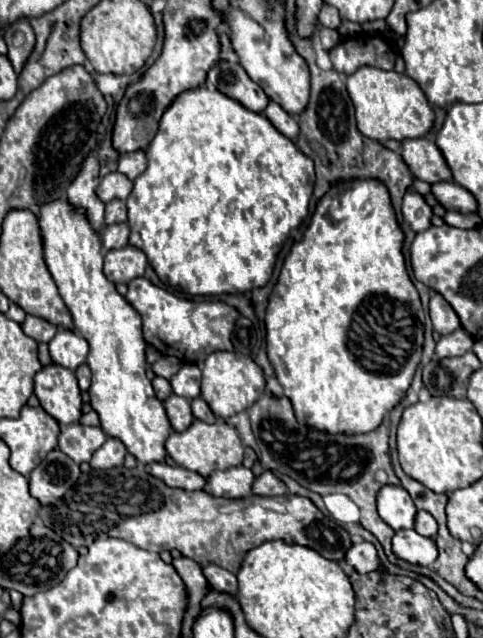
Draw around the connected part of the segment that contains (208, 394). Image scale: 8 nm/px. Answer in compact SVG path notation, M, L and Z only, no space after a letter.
M213 352L201 364L201 398L207 400L209 408L217 418L229 418L237 412L251 408L265 392L263 370L253 362L253 358L235 352Z

